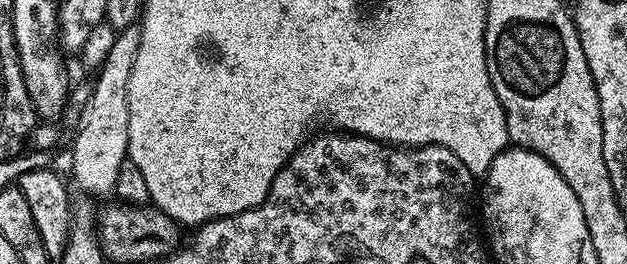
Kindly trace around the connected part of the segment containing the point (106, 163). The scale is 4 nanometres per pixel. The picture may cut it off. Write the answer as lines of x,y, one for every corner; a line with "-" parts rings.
133,25
125,31
117,31
114,45
95,72
96,81
91,84
92,96
76,131
80,132
72,143
72,179
84,195
111,196
118,181
118,169
122,169
126,161
130,129
128,86
130,72
134,70
134,57
138,57
139,40
139,26

